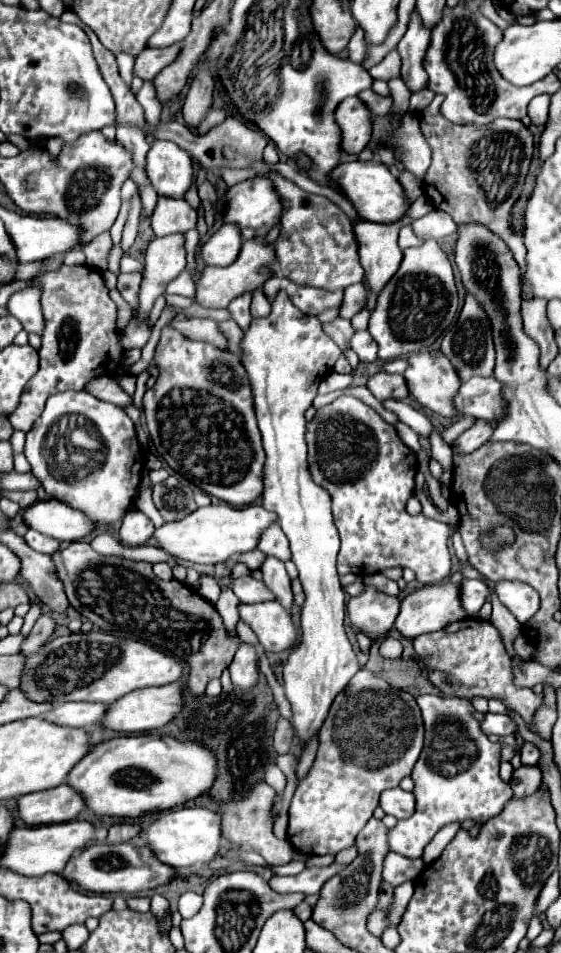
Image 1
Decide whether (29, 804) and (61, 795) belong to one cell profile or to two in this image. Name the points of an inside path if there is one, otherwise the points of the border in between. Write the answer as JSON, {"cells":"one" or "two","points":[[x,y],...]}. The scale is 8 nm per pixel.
{"cells":"one","points":[[44,795]]}

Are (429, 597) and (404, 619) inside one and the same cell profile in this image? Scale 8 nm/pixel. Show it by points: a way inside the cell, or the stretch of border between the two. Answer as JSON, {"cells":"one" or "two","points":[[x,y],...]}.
{"cells":"one","points":[[409,599]]}

